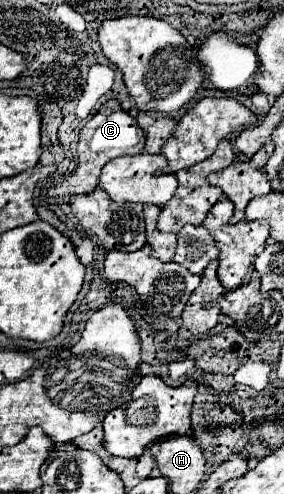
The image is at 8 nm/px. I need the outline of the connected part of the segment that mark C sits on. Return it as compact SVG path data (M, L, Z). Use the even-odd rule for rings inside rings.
M116 99L106 101L100 111L82 127L80 131L80 141L78 141L78 167L72 171L70 179L68 179L68 193L76 195L76 193L88 193L94 191L98 185L98 177L100 171L104 167L104 163L108 163L114 157L120 155L138 155L144 151L144 143L146 143L146 133L144 129L138 127L136 119L130 117Z

